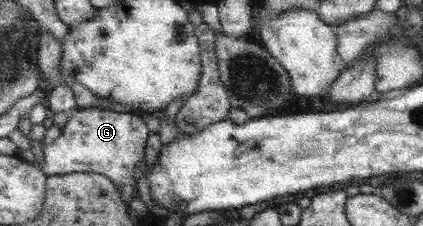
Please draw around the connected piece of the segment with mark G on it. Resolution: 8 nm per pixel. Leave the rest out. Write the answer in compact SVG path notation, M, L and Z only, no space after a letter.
M90 107L76 110L63 127L60 136L43 148L42 165L38 167L46 176L66 176L74 173L100 173L108 177L119 189L126 203L136 196L136 181L145 161L148 131L144 119L130 112L111 111Z

